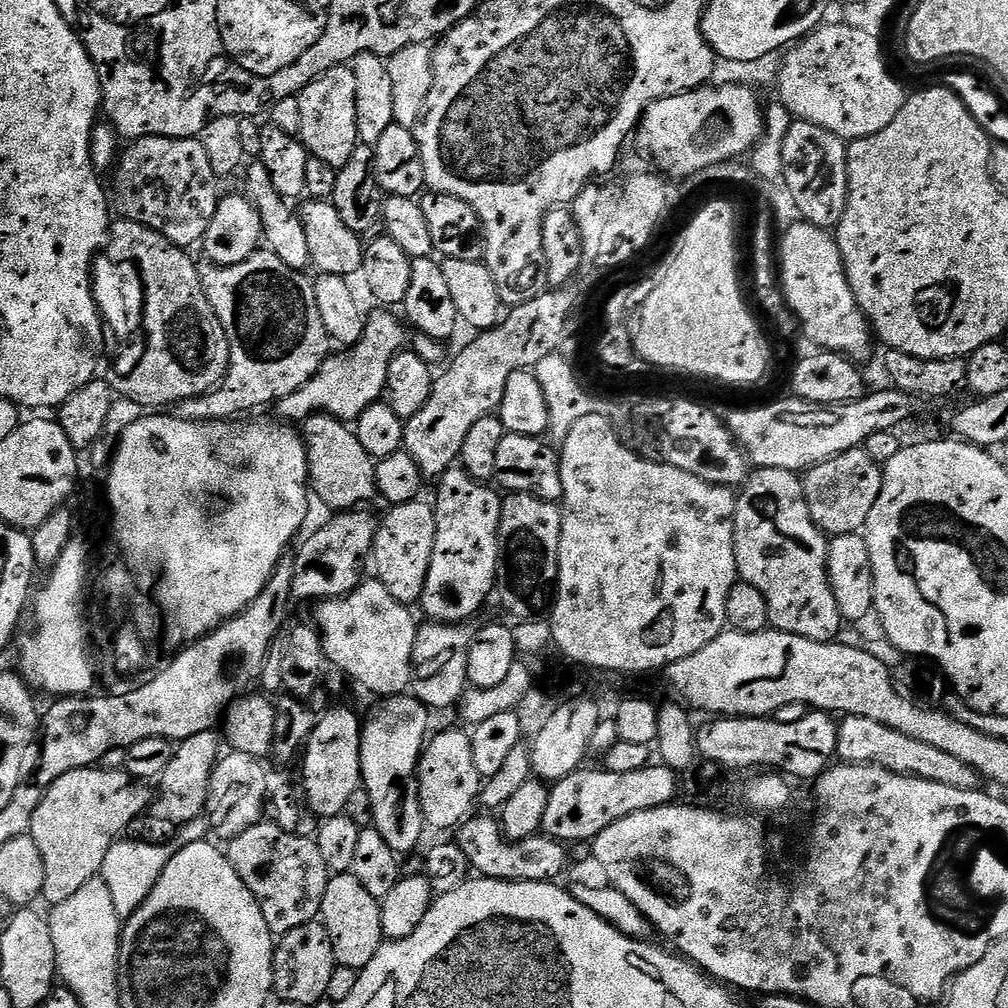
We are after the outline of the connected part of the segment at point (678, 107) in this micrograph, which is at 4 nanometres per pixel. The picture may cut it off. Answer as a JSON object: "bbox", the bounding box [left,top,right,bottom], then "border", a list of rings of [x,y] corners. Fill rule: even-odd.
{"bbox":[640,85,764,178],"border":[[[746,85],[705,86],[656,100],[640,117],[640,144],[665,177],[685,178],[716,163],[747,157],[764,134],[764,112],[756,94],[755,87]]]}

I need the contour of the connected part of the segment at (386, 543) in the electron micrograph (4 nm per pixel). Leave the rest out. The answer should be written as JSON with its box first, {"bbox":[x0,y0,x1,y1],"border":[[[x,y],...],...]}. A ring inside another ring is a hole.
{"bbox":[370,498,436,606],"border":[[[417,498],[415,500],[411,500],[410,502],[406,502],[405,504],[391,505],[391,507],[387,509],[389,512],[385,514],[384,520],[382,516],[382,519],[379,521],[376,529],[376,536],[372,544],[370,555],[371,563],[376,563],[376,572],[374,572],[375,579],[380,580],[382,582],[382,586],[386,586],[386,590],[390,590],[390,594],[394,594],[394,598],[398,602],[402,602],[403,604],[409,606],[415,605],[417,601],[419,601],[422,590],[426,586],[426,574],[430,570],[430,558],[434,554],[434,538],[436,537],[436,510],[431,503],[423,504],[422,501],[423,499]]]}

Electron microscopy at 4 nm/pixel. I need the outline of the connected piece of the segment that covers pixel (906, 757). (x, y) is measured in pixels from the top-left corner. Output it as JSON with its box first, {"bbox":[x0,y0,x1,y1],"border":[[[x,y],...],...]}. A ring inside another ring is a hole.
{"bbox":[836,717,982,792],"border":[[[843,717],[836,734],[836,756],[846,764],[873,764],[903,776],[917,776],[958,790],[975,792],[982,784],[980,773],[966,766],[966,762],[946,754],[946,750],[937,750],[935,746],[926,746],[926,742],[917,742],[907,734],[898,734],[898,730],[890,730],[890,726],[874,722],[874,718]]]}

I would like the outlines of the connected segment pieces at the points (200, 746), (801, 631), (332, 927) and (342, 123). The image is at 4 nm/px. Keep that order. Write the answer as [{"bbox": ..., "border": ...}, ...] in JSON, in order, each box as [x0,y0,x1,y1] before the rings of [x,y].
[{"bbox":[149,731,220,826],"border":[[[215,731],[196,734],[191,738],[181,740],[173,749],[173,754],[166,770],[159,777],[159,790],[149,805],[149,813],[154,818],[171,820],[179,826],[203,815],[207,807],[210,774],[220,757],[220,738]]]},{"bbox":[732,468,842,642],"border":[[[756,468],[744,481],[736,497],[736,517],[732,519],[734,526],[734,558],[736,559],[736,575],[741,581],[754,590],[760,591],[768,603],[768,623],[777,632],[786,634],[798,634],[802,638],[810,638],[814,642],[832,642],[842,627],[838,602],[834,602],[834,590],[830,586],[828,577],[828,541],[829,537],[821,532],[819,526],[812,520],[812,515],[808,509],[808,499],[804,496],[804,481],[797,473],[790,470],[778,470],[777,468]]]},{"bbox":[319,872,385,970],"border":[[[341,872],[329,879],[319,919],[326,934],[330,934],[330,946],[339,967],[357,970],[364,968],[370,958],[378,954],[381,944],[385,943],[380,901],[373,898],[351,872]]]},{"bbox":[298,66,358,170],"border":[[[341,66],[326,70],[314,82],[310,82],[298,93],[302,106],[302,130],[300,141],[311,158],[322,158],[326,166],[339,170],[350,162],[358,143],[358,126],[356,125],[356,95],[358,81],[354,79],[351,66]]]}]

